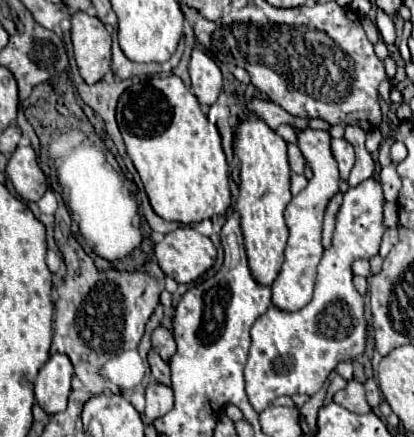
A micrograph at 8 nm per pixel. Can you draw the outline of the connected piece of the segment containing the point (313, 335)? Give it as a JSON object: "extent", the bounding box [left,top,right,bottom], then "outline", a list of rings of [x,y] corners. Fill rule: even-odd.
{"extent":[245,177,385,413],"outline":[[[369,177],[343,197],[337,213],[333,245],[325,249],[313,299],[299,311],[283,311],[269,307],[251,327],[251,351],[245,365],[245,391],[257,413],[261,413],[275,397],[295,393],[317,393],[325,377],[343,361],[353,361],[365,353],[367,321],[365,299],[353,285],[353,263],[357,259],[371,259],[379,253],[385,233],[383,225],[385,195],[381,181]]]}

